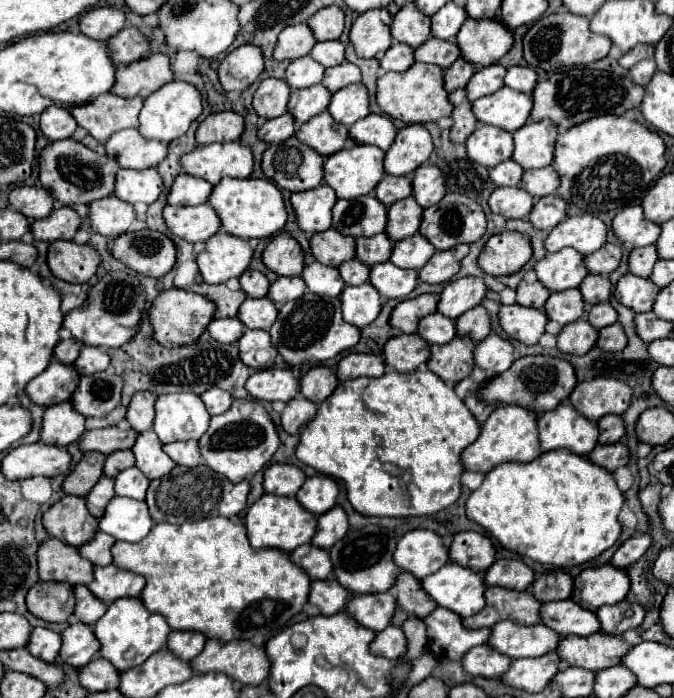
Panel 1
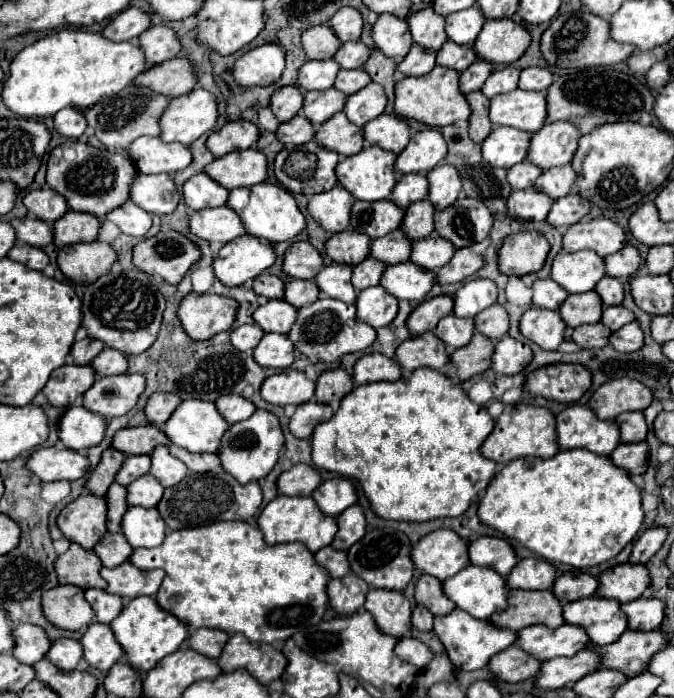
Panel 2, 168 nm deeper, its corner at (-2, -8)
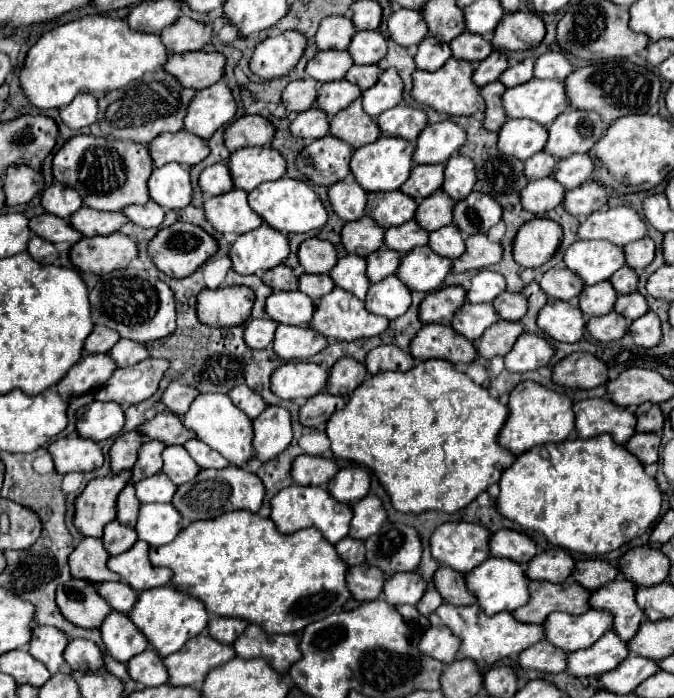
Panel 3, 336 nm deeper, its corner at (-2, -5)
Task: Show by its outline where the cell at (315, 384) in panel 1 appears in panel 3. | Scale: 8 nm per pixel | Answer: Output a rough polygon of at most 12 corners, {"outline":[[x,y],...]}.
{"outline":[[344,357],[330,369],[324,391],[350,397],[368,373]]}

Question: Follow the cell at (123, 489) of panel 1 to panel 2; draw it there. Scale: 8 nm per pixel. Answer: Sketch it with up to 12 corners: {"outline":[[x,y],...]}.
{"outline":[[146,474],[128,486],[128,504],[154,508],[164,486]]}

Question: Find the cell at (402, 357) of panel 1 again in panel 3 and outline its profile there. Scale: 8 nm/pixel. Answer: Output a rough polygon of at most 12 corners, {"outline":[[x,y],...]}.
{"outline":[[424,325],[410,343],[414,359],[472,363],[472,341],[452,327]]}

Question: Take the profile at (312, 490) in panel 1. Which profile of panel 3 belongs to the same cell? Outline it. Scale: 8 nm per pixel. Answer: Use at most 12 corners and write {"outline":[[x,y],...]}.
{"outline":[[358,465],[344,467],[326,489],[340,503],[368,495],[370,475]]}

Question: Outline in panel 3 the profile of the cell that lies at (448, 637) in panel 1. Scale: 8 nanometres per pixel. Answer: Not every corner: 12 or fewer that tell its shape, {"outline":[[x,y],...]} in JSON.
{"outline":[[442,603],[428,619],[460,639],[456,659],[490,669],[540,641],[542,625]]}

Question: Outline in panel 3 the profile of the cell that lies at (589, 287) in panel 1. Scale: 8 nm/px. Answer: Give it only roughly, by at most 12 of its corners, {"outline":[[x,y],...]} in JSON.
{"outline":[[630,267],[618,269],[610,279],[618,295],[636,291],[638,275]]}

